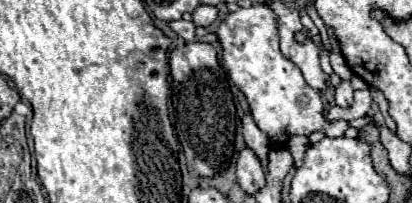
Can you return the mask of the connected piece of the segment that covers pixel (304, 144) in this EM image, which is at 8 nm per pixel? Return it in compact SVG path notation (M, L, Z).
M290 137L288 151L294 157L294 169L298 169L302 165L302 157L304 157L304 153L306 153L308 147L310 147L310 141L306 137Z

